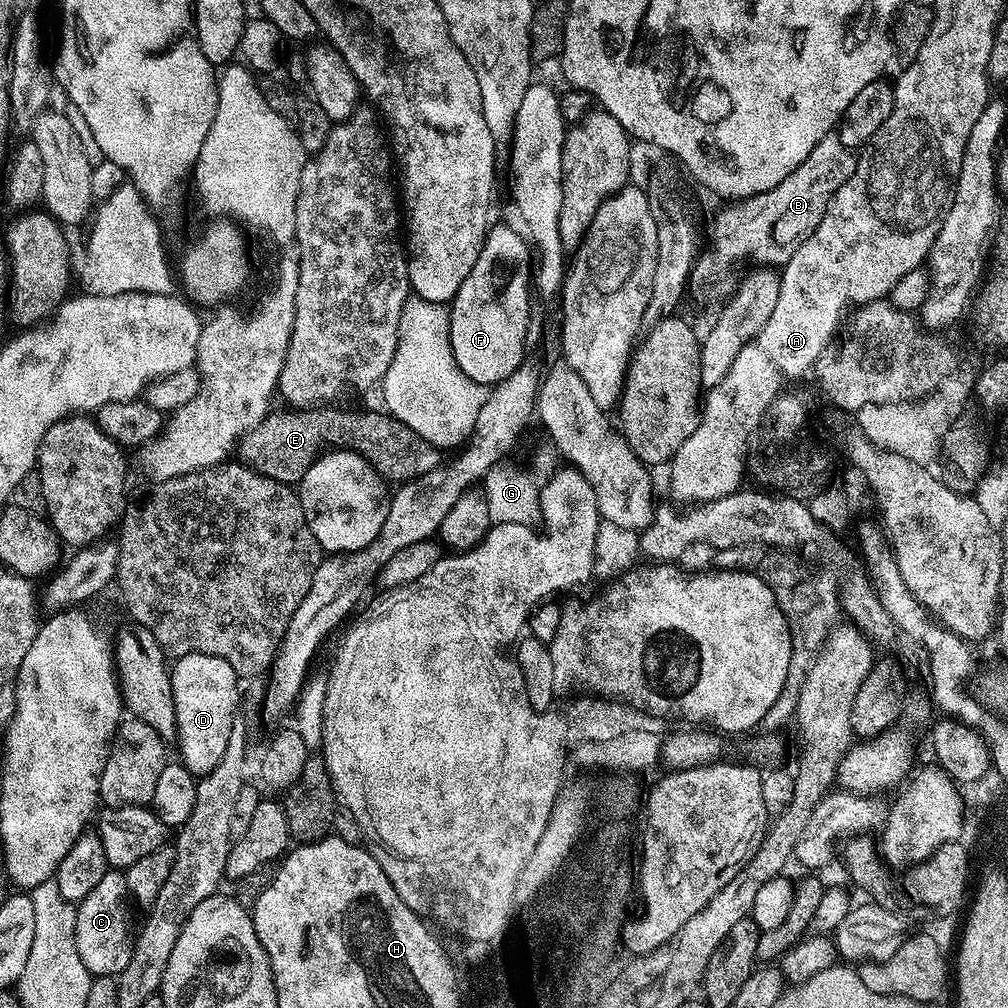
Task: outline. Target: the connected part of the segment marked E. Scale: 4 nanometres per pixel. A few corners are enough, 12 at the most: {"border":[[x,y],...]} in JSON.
{"border":[[269,411],[238,445],[258,474],[299,485],[328,450],[385,482],[442,463],[387,411]]}

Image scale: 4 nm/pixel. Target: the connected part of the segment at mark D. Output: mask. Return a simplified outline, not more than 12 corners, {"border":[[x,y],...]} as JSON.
{"border":[[186,654],[171,665],[175,743],[199,778],[238,719],[236,672]]}

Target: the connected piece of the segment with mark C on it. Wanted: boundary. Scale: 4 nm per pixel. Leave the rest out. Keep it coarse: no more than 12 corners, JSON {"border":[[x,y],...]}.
{"border":[[123,871],[75,905],[73,940],[93,977],[126,970],[134,943]]}

